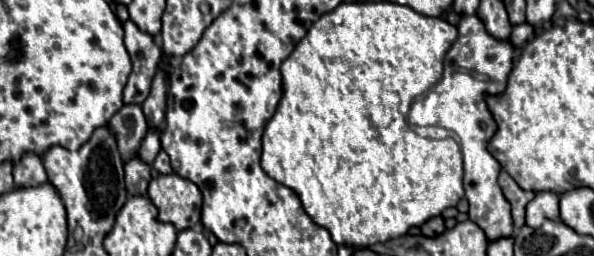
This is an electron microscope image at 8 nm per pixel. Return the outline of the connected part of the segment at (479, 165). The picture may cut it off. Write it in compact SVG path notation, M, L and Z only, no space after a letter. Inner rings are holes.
M461 16L457 30L459 36L445 56L445 70L441 80L425 92L425 98L417 98L413 102L407 120L417 126L441 126L453 130L459 136L465 160L463 180L465 180L465 198L469 202L469 220L479 224L489 240L497 240L501 236L513 234L513 220L511 220L511 204L507 202L507 198L501 192L501 186L497 184L501 166L487 152L489 140L495 134L495 120L487 110L483 94L503 92L507 76L513 68L515 46L511 44L511 40L499 40L491 36L477 16ZM471 70L483 74L483 78L475 78Z

